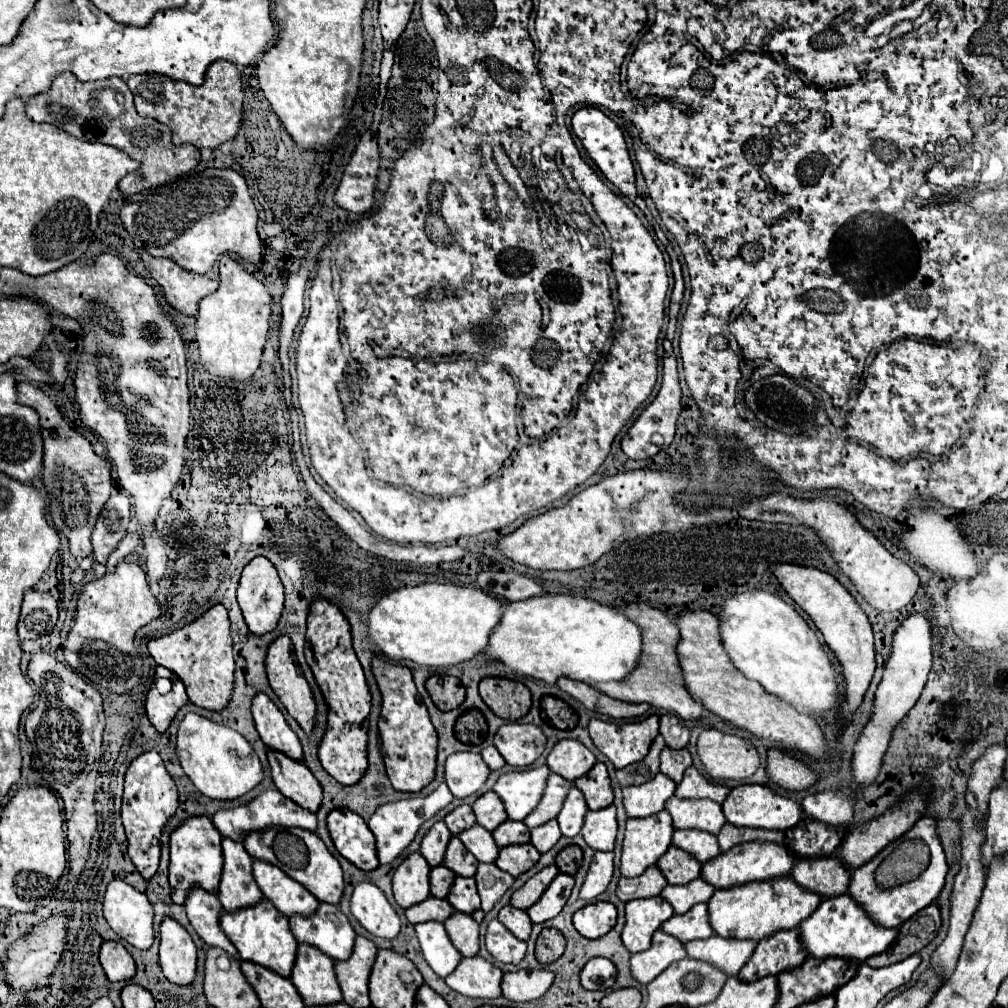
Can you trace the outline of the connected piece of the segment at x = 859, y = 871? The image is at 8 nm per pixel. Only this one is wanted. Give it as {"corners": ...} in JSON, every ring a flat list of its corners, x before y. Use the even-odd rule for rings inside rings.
{"corners":[[928,816,920,818,912,828,910,828,910,834,914,834,914,838,920,838,928,844,930,848,930,866,912,882,906,882,906,884,900,884,892,890,882,890,876,886,874,882,874,870,878,868,878,864,890,854,892,846,888,846,886,850,882,850,878,856,874,856,874,860,870,860,868,864,856,868,852,872,852,878,850,878,850,886,848,886,848,896,862,906,862,910,866,910,868,918,878,924,878,926,884,926,884,928,898,928,900,924,904,924,908,918,912,918,916,912,920,912,922,908,926,908,928,904,932,904,942,886,944,886,944,878,946,878,946,872,948,872,948,864,946,864,946,856,944,856,944,850,940,846,940,840,938,840,938,834,936,834,936,828,932,824,932,820]]}

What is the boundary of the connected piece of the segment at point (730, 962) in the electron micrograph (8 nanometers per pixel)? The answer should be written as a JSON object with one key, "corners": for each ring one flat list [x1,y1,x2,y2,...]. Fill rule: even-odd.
{"corners":[[710,936,706,940,692,940,684,944,686,952,694,960,704,960,722,972,726,976,736,976,740,968,748,962,752,956,756,942,754,940,734,940,734,938,722,938,722,936]]}

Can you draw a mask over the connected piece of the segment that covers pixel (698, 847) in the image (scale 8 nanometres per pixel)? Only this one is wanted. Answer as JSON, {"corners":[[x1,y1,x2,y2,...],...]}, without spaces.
{"corners":[[676,830,672,844,692,854,696,860,700,860,700,864,712,860,721,852,716,836,700,830]]}

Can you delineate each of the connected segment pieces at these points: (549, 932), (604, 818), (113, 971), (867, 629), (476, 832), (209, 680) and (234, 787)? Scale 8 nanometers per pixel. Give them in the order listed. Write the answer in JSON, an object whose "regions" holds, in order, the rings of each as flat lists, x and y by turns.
{"regions":[[[544,928,536,940,536,960,550,964,564,954,566,940,556,928]],[[608,806,602,810,588,810,582,826,582,838,592,850,614,850,616,840,616,808]],[[106,940,100,946,100,964,102,964,110,982,128,980,134,976,134,960,126,952,126,948,118,942]],[[776,564,774,576,786,588,790,598,806,614,810,614,810,618,814,620,814,624,822,632,826,644,840,660,842,670,844,670,844,678,846,678,846,702,842,704,842,714,846,720,850,720,854,710,860,706,862,696,868,690,872,674,876,670,874,636,872,636,872,626,868,622,868,616,856,604,852,594,834,576,828,576,816,568,802,568,796,564]],[[474,824,472,828,460,832,458,838,476,856,478,862,494,862,496,860,500,848,498,848,498,844,494,842,492,834,486,828]],[[214,604,184,628,152,638,148,642,148,652,156,660,156,664,172,670,184,682,188,698,196,706,202,706,206,710,222,710,228,704,234,682,234,656,230,620,222,604]],[[188,712,180,722,176,754,186,776,208,798,234,800,252,790,262,780,260,760,248,740,244,740,244,736,240,736,236,730,216,724,214,720,194,712]]]}

